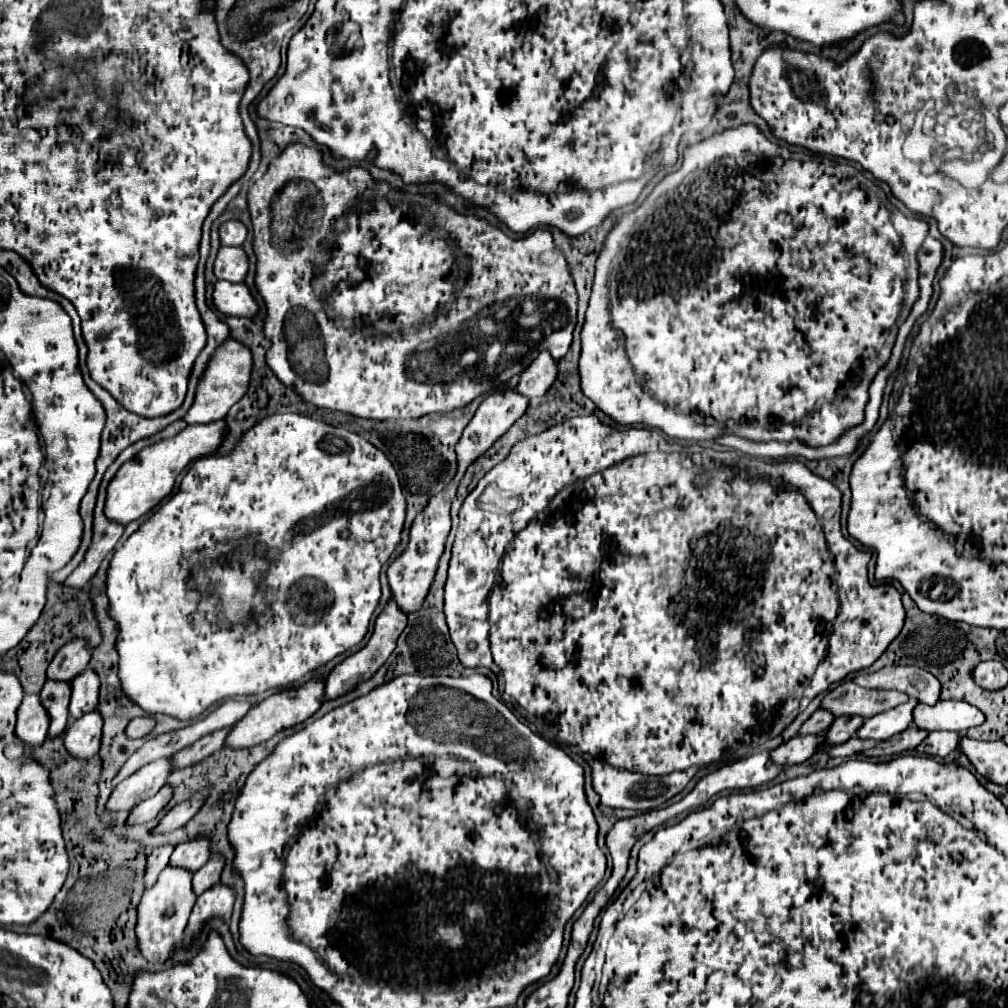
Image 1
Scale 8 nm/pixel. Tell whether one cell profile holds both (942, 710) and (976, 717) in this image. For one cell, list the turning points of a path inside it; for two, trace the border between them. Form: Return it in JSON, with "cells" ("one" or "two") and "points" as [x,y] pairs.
{"cells":"one","points":[[960,719]]}

